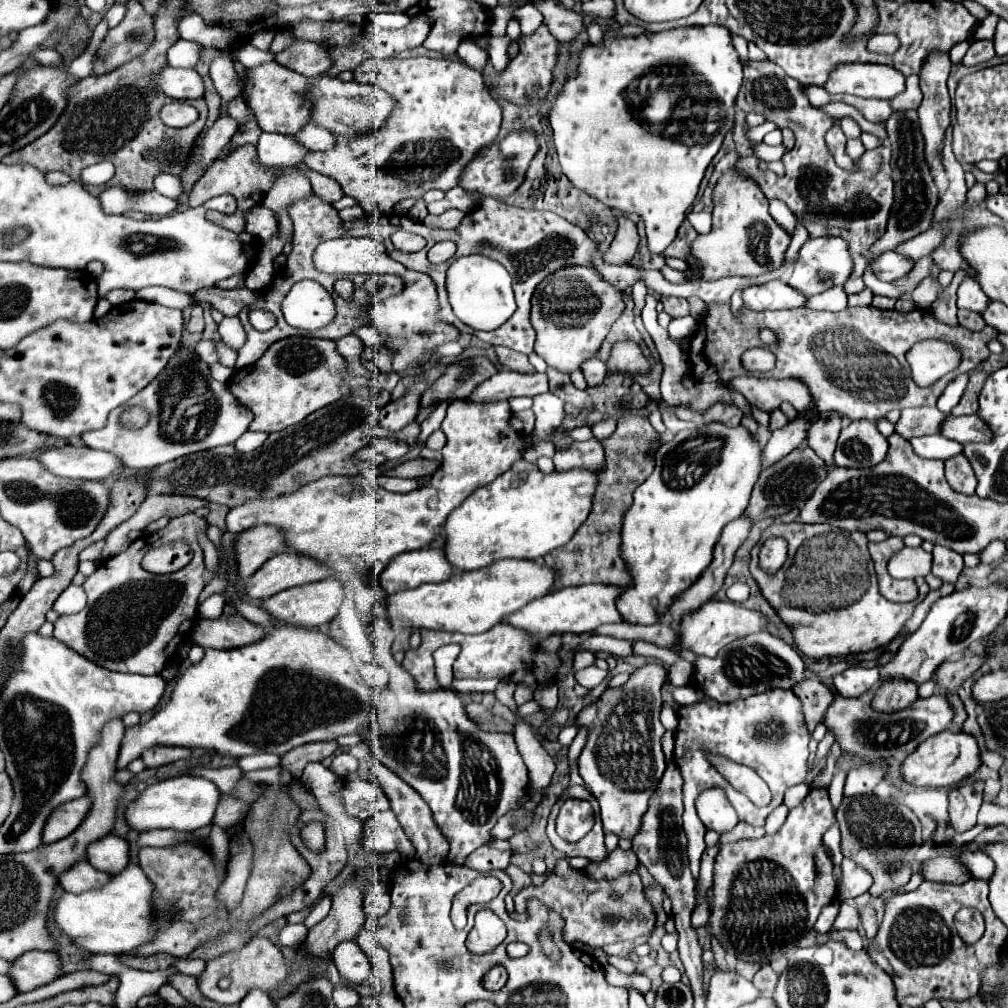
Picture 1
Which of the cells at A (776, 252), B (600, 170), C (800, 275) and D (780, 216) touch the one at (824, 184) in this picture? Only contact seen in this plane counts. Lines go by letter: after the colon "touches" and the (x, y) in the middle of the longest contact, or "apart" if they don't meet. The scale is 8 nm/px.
A: touches (763, 192)
B: touches (741, 86)
C: touches (836, 236)
D: touches (785, 203)

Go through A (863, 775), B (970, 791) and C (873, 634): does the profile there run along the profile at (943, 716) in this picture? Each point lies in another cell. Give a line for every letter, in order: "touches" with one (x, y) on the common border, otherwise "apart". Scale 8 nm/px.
A: touches (881, 762)
B: apart
C: apart

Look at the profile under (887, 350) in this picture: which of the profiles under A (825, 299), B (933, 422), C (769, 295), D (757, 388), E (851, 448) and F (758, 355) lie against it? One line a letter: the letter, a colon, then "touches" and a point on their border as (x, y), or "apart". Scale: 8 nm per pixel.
A: touches (826, 309)
B: touches (918, 406)
C: touches (798, 307)
D: touches (794, 380)
E: touches (861, 419)
F: touches (775, 359)

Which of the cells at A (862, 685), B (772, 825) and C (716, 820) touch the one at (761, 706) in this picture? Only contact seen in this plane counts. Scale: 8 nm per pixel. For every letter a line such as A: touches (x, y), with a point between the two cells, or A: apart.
A: apart
B: touches (770, 812)
C: touches (726, 798)

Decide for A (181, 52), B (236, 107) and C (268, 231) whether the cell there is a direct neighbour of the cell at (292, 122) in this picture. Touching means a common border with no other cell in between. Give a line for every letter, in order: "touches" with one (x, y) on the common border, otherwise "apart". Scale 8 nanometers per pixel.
A: apart
B: touches (244, 100)
C: apart

